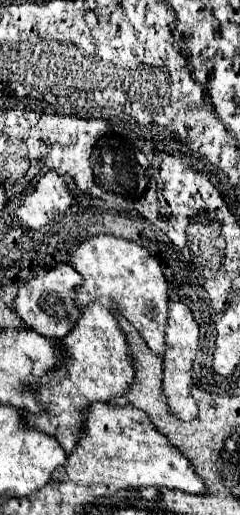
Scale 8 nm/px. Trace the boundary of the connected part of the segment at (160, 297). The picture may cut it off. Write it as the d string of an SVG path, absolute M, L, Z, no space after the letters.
M98 235L86 239L74 251L70 265L84 277L82 285L74 289L74 301L80 307L98 297L110 297L116 303L116 309L138 329L138 333L142 333L142 339L156 355L166 351L164 329L168 313L168 287L160 263L146 253L142 245L128 239L118 239L114 235Z

